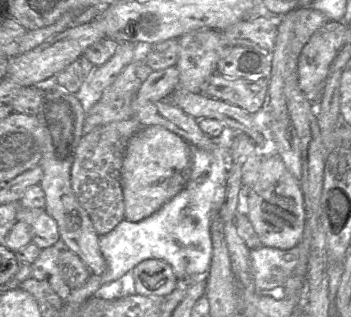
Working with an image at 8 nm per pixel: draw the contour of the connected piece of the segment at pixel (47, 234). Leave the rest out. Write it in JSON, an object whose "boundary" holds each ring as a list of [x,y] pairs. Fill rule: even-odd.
{"boundary":[[[19,205],[16,206],[16,220],[29,225],[32,233],[32,243],[39,249],[51,247],[60,241],[57,224],[46,213],[45,209],[29,209]]]}

